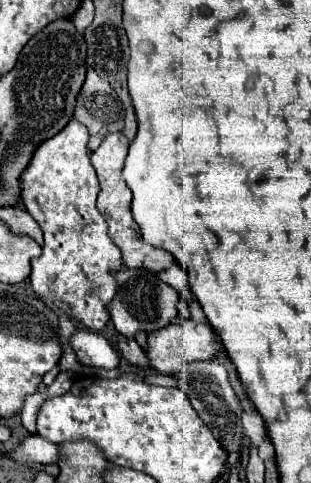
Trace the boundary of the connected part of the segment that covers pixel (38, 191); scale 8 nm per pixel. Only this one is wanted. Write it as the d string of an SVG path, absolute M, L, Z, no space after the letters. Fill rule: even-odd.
M72 118L60 134L48 138L36 148L30 166L24 170L24 176L20 178L20 188L22 188L20 198L26 212L40 224L44 232L42 256L38 260L32 260L30 284L34 294L52 302L58 310L82 322L86 328L98 332L110 320L106 304L116 294L116 280L112 278L110 272L122 268L122 254L118 246L110 240L106 232L106 222L96 208L98 178L94 166L90 164L90 152L86 150L86 144L88 144L88 130Z

